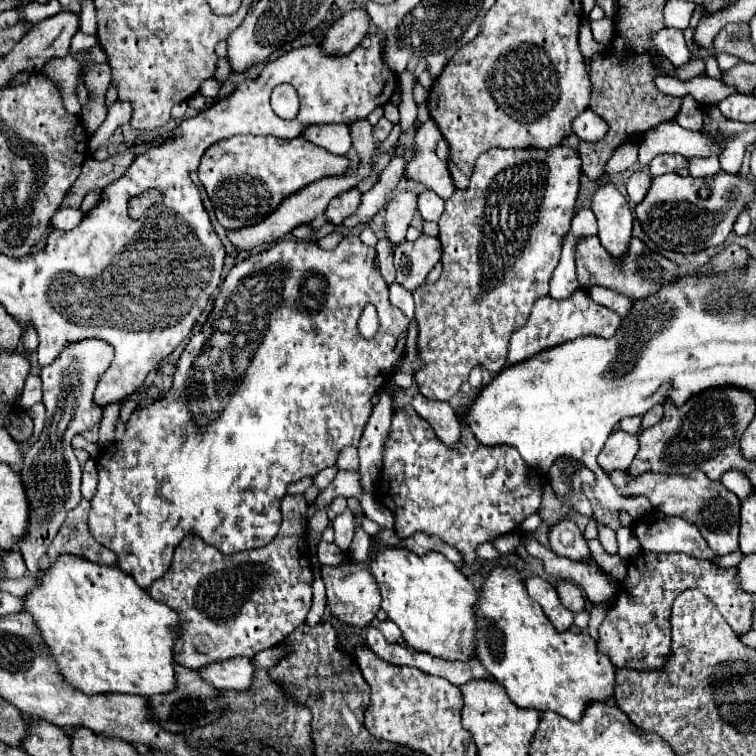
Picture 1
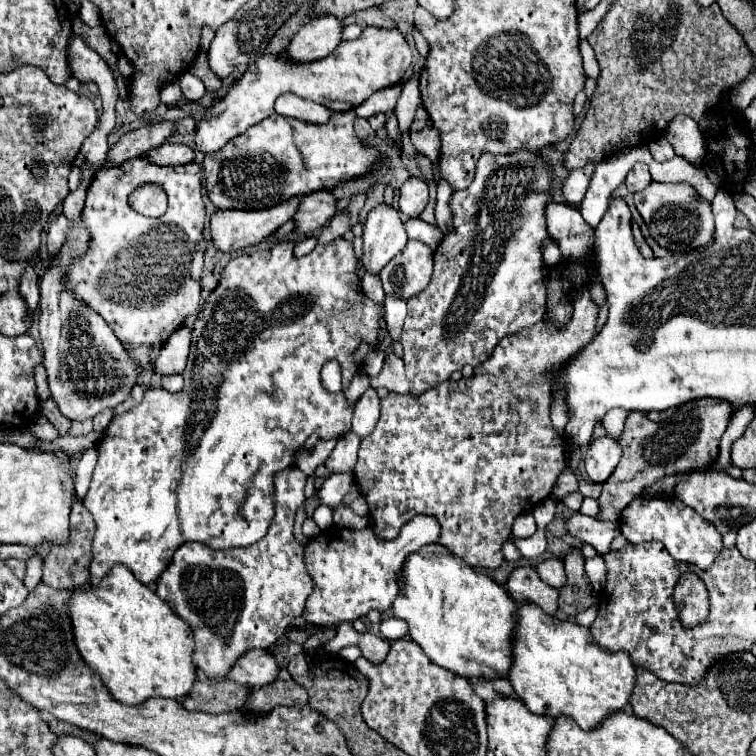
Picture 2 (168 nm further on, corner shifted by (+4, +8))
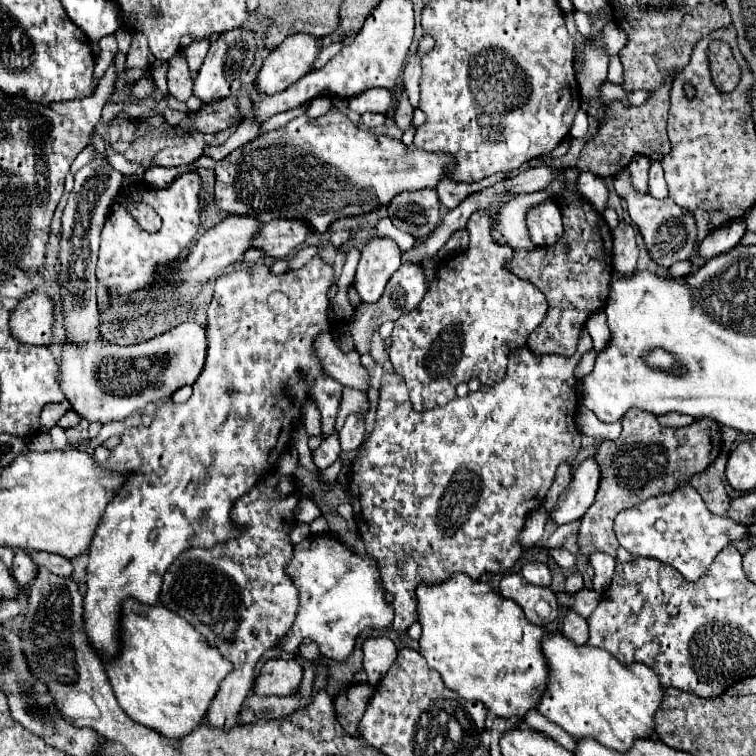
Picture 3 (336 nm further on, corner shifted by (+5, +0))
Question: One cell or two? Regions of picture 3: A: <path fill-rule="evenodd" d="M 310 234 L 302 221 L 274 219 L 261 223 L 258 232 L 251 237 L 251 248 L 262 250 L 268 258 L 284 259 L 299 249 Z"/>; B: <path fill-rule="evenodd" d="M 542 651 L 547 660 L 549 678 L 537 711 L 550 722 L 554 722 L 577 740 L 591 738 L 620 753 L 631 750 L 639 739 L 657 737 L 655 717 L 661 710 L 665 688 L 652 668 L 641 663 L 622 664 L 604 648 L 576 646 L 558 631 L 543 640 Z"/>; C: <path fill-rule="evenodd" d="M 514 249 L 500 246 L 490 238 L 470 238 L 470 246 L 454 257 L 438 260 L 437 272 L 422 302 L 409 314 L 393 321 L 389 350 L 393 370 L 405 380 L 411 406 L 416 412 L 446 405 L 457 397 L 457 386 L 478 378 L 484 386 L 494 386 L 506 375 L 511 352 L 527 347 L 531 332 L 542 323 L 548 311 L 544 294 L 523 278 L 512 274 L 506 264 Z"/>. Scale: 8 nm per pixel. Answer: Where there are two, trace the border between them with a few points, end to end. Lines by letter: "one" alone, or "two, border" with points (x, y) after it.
A: one
B: one
C: one

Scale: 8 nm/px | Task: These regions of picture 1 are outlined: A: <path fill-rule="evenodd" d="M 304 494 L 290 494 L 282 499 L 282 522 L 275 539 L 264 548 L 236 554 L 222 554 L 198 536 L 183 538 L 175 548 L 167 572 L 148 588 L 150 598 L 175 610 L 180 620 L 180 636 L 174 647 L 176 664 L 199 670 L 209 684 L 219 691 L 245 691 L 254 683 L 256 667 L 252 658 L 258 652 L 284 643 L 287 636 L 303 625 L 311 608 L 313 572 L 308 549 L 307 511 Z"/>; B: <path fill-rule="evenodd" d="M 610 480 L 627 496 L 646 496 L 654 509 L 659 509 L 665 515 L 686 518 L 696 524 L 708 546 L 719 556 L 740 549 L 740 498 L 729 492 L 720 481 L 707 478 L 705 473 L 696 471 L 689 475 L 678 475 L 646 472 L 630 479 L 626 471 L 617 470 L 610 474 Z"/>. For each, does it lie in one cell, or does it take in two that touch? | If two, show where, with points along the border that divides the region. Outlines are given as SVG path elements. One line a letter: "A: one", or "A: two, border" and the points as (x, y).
A: two, border (251, 659), (245, 656), (231, 657), (223, 661), (210, 663), (199, 670)
B: one

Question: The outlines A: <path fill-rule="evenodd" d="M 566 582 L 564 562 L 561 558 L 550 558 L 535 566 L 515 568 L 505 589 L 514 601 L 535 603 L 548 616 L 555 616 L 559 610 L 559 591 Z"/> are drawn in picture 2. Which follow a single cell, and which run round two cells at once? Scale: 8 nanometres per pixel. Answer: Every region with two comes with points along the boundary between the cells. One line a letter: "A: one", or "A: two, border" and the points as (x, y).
A: two, border (535, 566), (538, 575), (558, 591)

